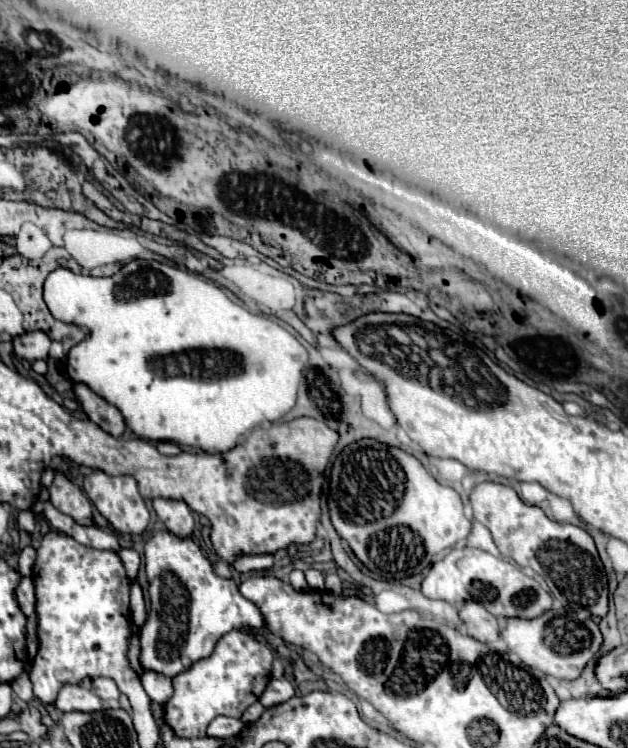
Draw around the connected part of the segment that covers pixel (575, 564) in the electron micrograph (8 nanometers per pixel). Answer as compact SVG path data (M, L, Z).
M497 482L477 484L469 500L475 518L491 530L493 540L503 556L513 558L519 566L527 566L527 556L535 556L531 560L533 568L545 578L553 598L567 608L585 608L595 616L607 614L607 574L599 560L593 538L583 528L549 520L539 506L525 504L511 486Z

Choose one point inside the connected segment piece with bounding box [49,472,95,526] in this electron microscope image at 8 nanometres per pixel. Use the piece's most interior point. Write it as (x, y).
(65, 496)

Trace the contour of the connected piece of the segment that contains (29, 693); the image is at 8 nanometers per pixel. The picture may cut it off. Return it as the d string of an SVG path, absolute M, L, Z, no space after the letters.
M23 672L21 676L17 676L13 682L11 682L11 688L13 692L23 700L23 702L31 702L33 700L33 686L31 686L31 680L27 676L27 672Z

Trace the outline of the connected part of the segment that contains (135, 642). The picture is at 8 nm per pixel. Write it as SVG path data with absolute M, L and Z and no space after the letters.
M131 622L131 642L129 642L129 650L127 650L127 660L131 662L131 668L135 670L135 674L141 676L143 668L139 664L139 628Z

